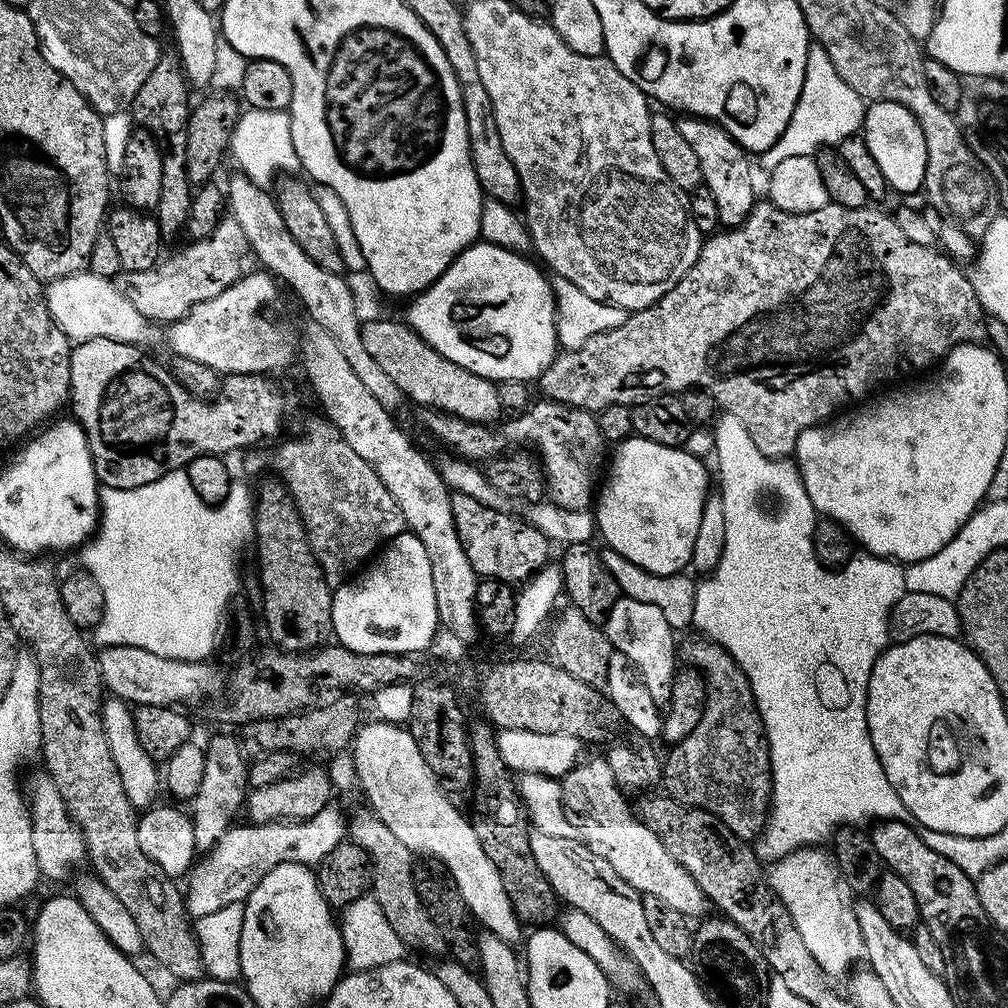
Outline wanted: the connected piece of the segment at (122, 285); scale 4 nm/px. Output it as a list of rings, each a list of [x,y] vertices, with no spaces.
[[[231,214],[221,218],[208,237],[192,240],[188,245],[185,252],[177,254],[176,260],[165,259],[150,270],[121,271],[114,277],[118,291],[150,322],[182,319],[195,303],[214,299],[246,272],[244,255],[247,257],[250,252],[248,239]]]

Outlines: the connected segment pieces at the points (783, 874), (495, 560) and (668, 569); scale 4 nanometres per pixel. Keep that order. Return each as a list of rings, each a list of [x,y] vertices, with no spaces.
[[[809,846],[807,848],[799,848],[796,852],[791,852],[789,856],[779,857],[775,861],[776,864],[773,868],[769,867],[767,869],[766,875],[768,878],[768,883],[771,884],[773,892],[775,892],[777,898],[784,903],[786,910],[790,910],[790,918],[794,918],[794,926],[798,926],[798,934],[802,934],[802,942],[806,942],[806,950],[810,950],[810,954],[813,955],[814,962],[818,964],[820,969],[823,969],[825,973],[831,974],[831,972],[844,972],[856,959],[861,959],[864,956],[864,943],[862,942],[862,934],[858,930],[858,918],[856,917],[856,909],[854,907],[853,901],[850,899],[848,901],[848,896],[850,897],[849,889],[844,883],[842,878],[842,870],[838,870],[836,865],[835,855],[831,851],[825,850],[820,846]]]
[[[452,492],[452,509],[458,538],[477,577],[501,580],[516,586],[527,581],[533,572],[549,563],[548,536],[529,524],[527,519],[520,517],[519,520],[504,508],[491,508],[478,502],[478,498],[470,498],[470,494],[461,492]]]
[[[635,434],[615,445],[616,457],[612,460],[612,469],[608,472],[608,481],[599,489],[594,500],[594,519],[596,532],[622,558],[642,566],[650,574],[674,576],[683,573],[692,563],[694,537],[698,535],[698,526],[702,523],[702,510],[706,506],[708,489],[708,468],[684,448],[662,446],[650,442]]]

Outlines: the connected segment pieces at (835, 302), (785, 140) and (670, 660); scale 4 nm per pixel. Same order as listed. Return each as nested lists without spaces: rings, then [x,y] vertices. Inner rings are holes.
[[[758,202],[750,210],[750,214],[744,221],[736,225],[734,228],[727,230],[717,231],[715,234],[709,235],[707,239],[701,243],[700,253],[696,259],[696,265],[689,270],[679,282],[670,289],[658,302],[654,302],[648,308],[635,309],[631,314],[625,315],[622,326],[614,326],[610,330],[605,332],[599,332],[594,334],[590,338],[586,338],[586,342],[582,342],[582,346],[571,350],[560,350],[557,351],[556,357],[550,362],[550,366],[544,368],[544,372],[538,378],[538,385],[545,397],[549,400],[557,400],[560,404],[568,404],[571,408],[584,408],[588,412],[596,414],[599,413],[601,408],[606,406],[614,406],[615,404],[626,404],[629,406],[635,406],[641,404],[644,400],[649,400],[655,396],[666,396],[669,394],[679,394],[681,392],[687,392],[689,388],[701,388],[704,392],[708,392],[712,395],[717,405],[721,409],[724,408],[737,420],[739,427],[743,431],[748,433],[749,438],[754,442],[754,446],[758,446],[758,450],[763,453],[764,456],[769,456],[771,460],[783,460],[791,457],[796,450],[796,443],[798,438],[808,428],[814,428],[817,424],[823,424],[829,418],[835,417],[841,410],[847,409],[849,406],[855,405],[857,402],[863,401],[871,388],[879,386],[883,380],[891,378],[895,372],[908,372],[911,368],[928,368],[931,369],[937,362],[943,360],[944,356],[950,351],[955,344],[970,344],[973,342],[983,341],[984,336],[984,320],[986,321],[986,313],[981,308],[978,298],[974,294],[974,286],[972,285],[969,273],[964,272],[957,261],[949,258],[943,251],[937,250],[935,252],[932,246],[928,244],[919,244],[918,242],[910,242],[910,238],[906,238],[906,234],[902,234],[902,230],[898,230],[895,219],[891,215],[888,216],[884,212],[879,212],[879,207],[869,206],[866,208],[847,208],[846,206],[838,206],[829,202],[826,206],[822,206],[822,210],[810,210],[806,214],[794,214],[793,212],[787,212],[782,210],[778,206],[774,206],[770,202]]]
[[[815,42],[809,43],[802,94],[799,95],[786,130],[774,147],[763,153],[765,169],[778,166],[783,159],[812,156],[823,147],[839,145],[863,127],[865,107],[866,102],[857,91],[850,89],[834,70],[834,64],[825,48]]]
[[[621,598],[610,610],[602,627],[613,649],[625,656],[646,690],[650,690],[650,698],[654,698],[658,705],[667,705],[678,671],[678,640],[672,637],[675,636],[674,629],[666,622],[662,610],[658,610],[658,606],[649,606],[647,602]]]

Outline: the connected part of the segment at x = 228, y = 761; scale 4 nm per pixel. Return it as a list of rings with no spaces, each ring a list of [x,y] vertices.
[[[216,736],[207,742],[205,752],[205,770],[201,785],[191,799],[190,815],[194,826],[194,842],[196,851],[200,854],[208,853],[218,842],[236,819],[236,810],[240,803],[245,803],[250,791],[248,782],[249,761],[244,760],[244,748],[236,736]]]

